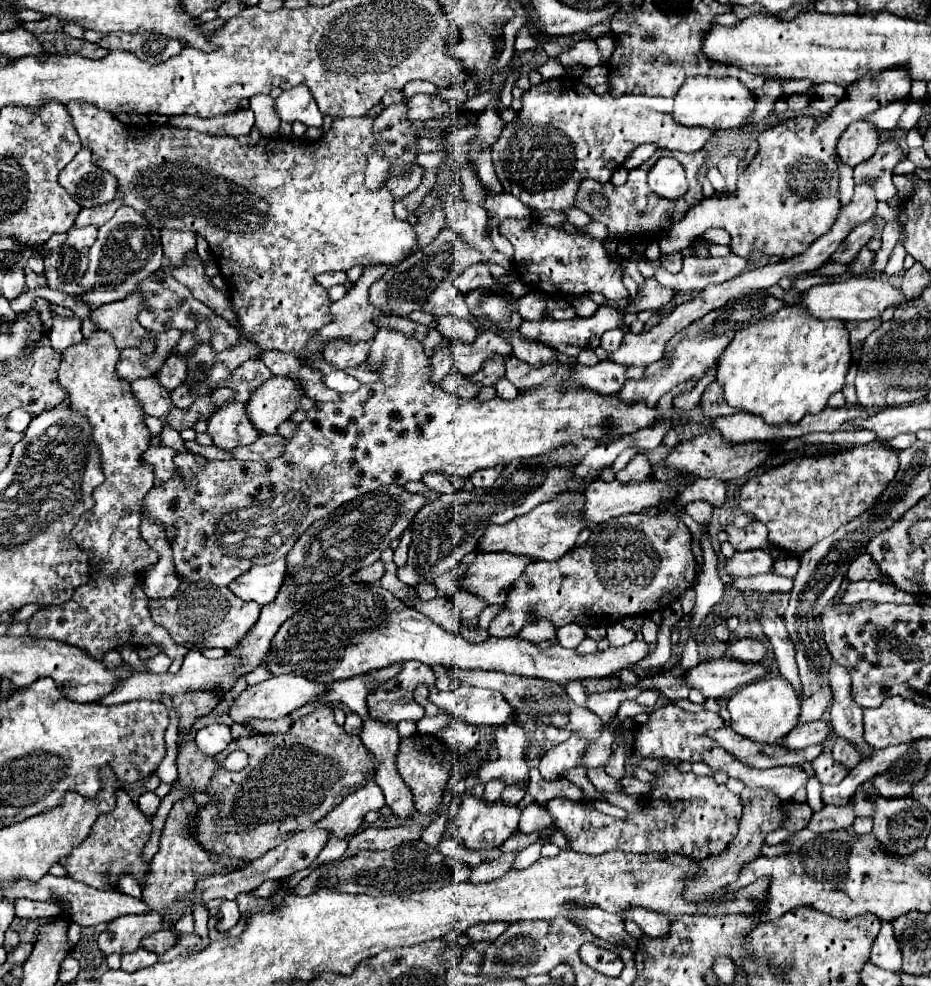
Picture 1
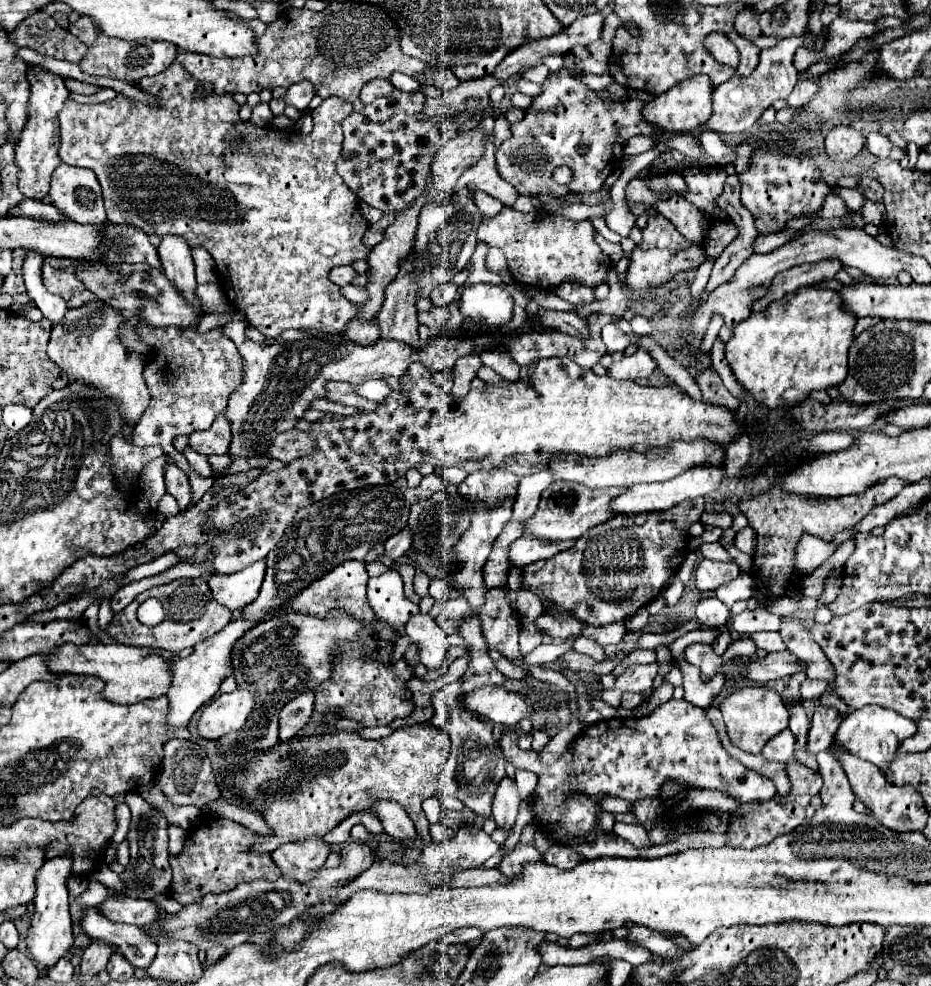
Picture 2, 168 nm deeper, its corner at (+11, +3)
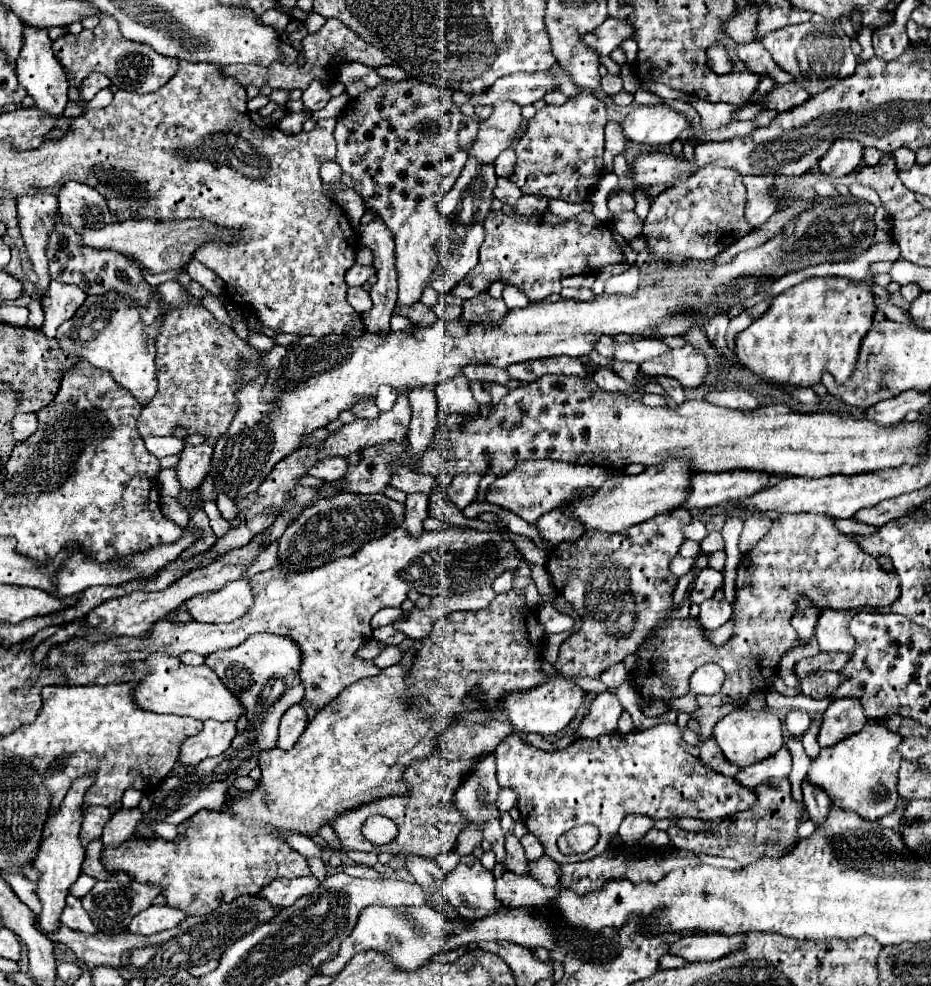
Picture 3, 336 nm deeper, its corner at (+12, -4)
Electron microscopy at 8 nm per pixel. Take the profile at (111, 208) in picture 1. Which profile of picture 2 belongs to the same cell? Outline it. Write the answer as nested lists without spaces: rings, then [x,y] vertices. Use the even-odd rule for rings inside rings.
[[[25,199],[17,205],[17,209],[13,207],[13,211],[9,211],[7,215],[21,215],[21,217],[31,217],[31,219],[41,219],[41,221],[67,221],[65,215],[57,215],[51,203],[43,203],[43,201],[35,201],[35,199]]]

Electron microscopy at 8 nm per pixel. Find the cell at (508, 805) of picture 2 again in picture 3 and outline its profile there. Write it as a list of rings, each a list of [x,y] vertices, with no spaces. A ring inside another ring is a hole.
[[[506,832],[506,842],[504,842],[504,848],[506,848],[506,868],[514,874],[528,874],[528,860],[524,856],[524,850],[522,850],[522,844],[520,840],[514,836],[514,832]]]

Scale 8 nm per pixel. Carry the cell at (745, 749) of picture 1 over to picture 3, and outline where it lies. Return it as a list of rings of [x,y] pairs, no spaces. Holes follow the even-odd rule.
[[[854,698],[836,700],[828,706],[824,712],[820,732],[818,732],[818,744],[820,748],[830,748],[836,742],[844,740],[850,734],[856,734],[862,730],[868,718],[864,718],[860,702]]]

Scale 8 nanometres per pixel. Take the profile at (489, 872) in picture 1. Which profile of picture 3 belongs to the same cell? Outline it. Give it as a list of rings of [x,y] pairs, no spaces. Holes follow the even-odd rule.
[[[546,854],[540,856],[538,860],[530,862],[528,868],[530,868],[530,876],[534,880],[538,880],[540,884],[544,884],[544,886],[556,886],[558,880],[560,880],[560,874],[562,874],[562,866],[556,864]]]

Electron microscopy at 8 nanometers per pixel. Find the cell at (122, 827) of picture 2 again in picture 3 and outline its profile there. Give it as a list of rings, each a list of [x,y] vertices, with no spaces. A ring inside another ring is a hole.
[[[126,790],[124,796],[122,796],[122,808],[124,810],[130,810],[130,808],[136,808],[140,804],[140,798],[142,798],[142,792],[138,790]]]

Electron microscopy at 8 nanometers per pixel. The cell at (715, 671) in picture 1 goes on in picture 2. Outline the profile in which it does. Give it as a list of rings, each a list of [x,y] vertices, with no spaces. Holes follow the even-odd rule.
[[[785,649],[781,653],[769,653],[765,659],[753,657],[753,661],[747,667],[747,679],[763,685],[769,681],[789,679],[799,671],[801,671],[799,657]]]

